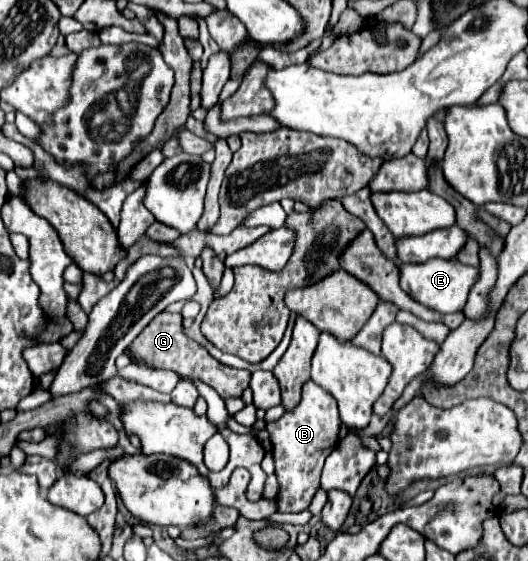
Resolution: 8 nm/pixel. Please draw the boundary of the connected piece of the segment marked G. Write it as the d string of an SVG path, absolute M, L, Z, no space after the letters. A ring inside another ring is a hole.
M163 311L158 314L152 323L132 341L128 347L132 361L144 361L150 367L160 369L172 369L184 377L198 379L206 385L210 385L220 397L240 397L242 391L250 383L250 373L226 367L218 363L202 345L198 345L194 339L188 339L184 335L183 318L180 313Z

